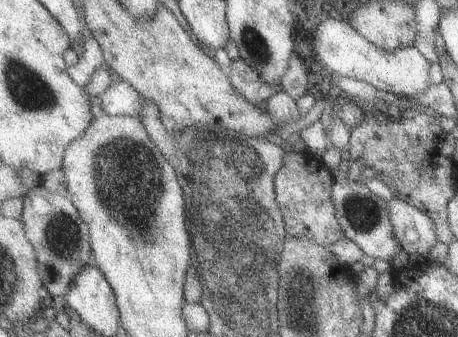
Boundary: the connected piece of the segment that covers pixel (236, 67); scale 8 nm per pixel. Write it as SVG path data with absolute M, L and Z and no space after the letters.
M243 57L231 61L230 80L234 87L251 104L257 104L263 100L268 101L281 91L280 86L275 86L265 82L263 77L249 64Z

